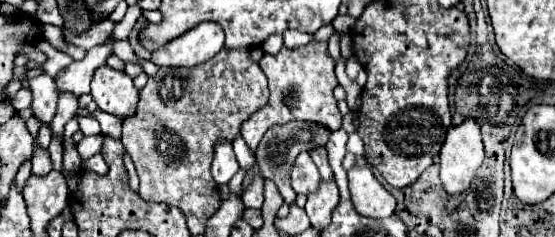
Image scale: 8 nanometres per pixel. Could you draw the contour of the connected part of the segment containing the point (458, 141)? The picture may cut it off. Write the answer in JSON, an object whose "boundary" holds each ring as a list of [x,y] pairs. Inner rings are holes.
{"boundary":[[[465,118],[459,126],[447,130],[447,140],[439,154],[441,182],[449,194],[469,188],[483,162],[483,142],[479,122]]]}

